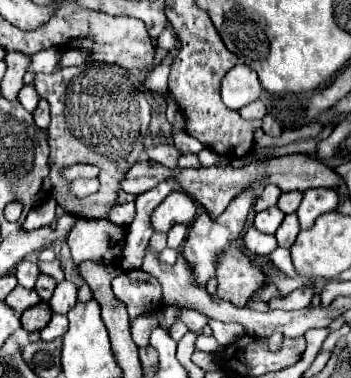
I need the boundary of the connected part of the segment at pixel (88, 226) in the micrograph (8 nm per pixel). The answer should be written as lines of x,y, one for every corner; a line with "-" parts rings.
78,218
66,238
74,264
94,260
100,264
118,266
126,244
126,228
108,220

